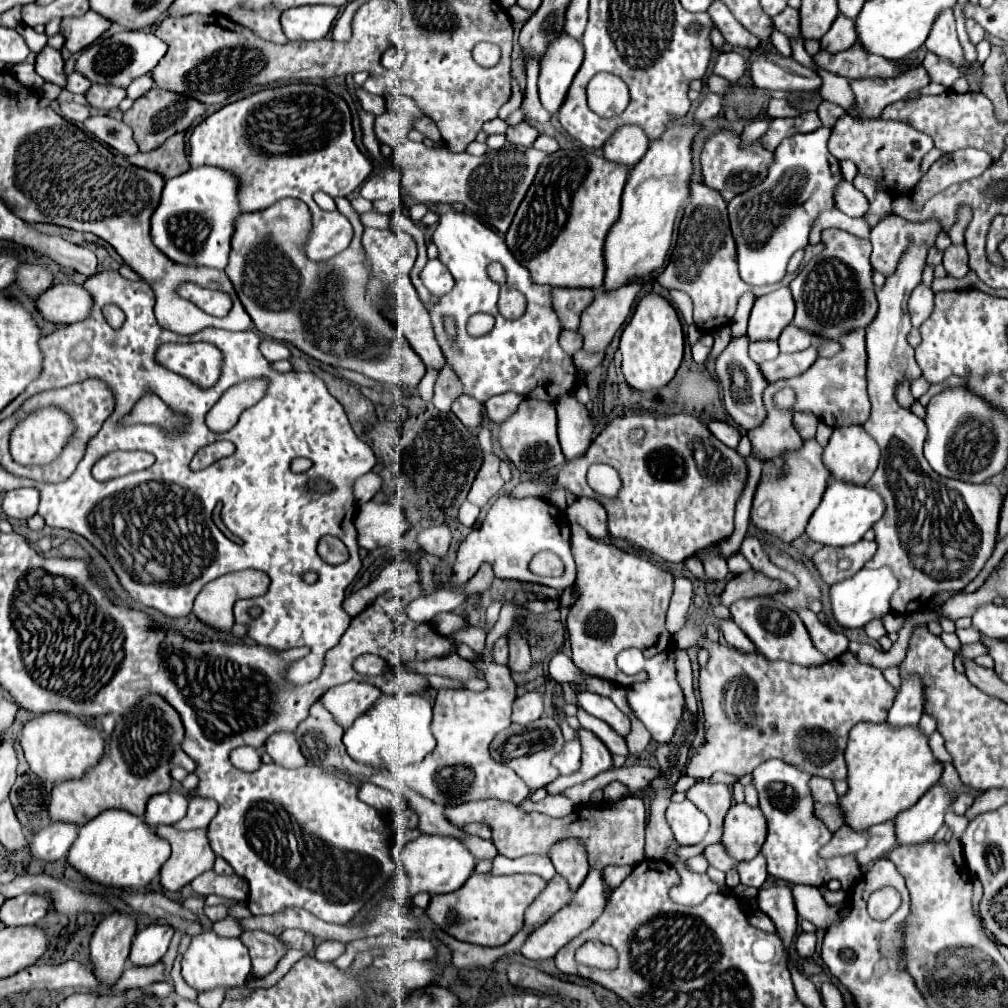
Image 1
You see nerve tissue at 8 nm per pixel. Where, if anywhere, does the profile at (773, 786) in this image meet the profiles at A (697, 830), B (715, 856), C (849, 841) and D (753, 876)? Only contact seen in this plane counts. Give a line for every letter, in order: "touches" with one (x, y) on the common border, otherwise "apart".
A: apart
B: apart
C: touches (834, 856)
D: touches (765, 863)

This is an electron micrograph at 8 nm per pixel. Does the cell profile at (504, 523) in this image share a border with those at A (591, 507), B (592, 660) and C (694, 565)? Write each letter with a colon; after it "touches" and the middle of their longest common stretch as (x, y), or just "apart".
A: touches (567, 517)
B: touches (571, 552)
C: apart

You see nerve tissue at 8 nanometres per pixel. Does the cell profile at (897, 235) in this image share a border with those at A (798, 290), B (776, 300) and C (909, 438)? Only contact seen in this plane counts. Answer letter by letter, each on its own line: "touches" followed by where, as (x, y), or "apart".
A: touches (871, 253)
B: apart
C: touches (904, 251)

